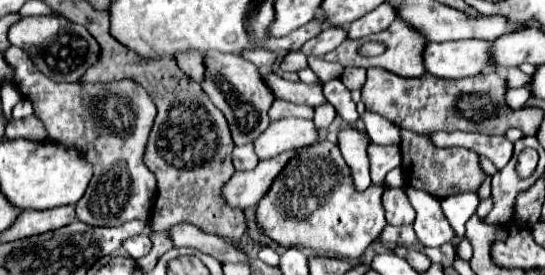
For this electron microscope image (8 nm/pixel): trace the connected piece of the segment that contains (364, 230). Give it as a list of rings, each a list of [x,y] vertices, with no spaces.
[[[324,141],[324,143],[314,143],[302,149],[296,149],[296,157],[292,157],[282,173],[274,179],[274,185],[268,189],[266,197],[256,207],[256,225],[262,235],[272,239],[274,243],[282,247],[294,247],[302,245],[308,249],[316,251],[326,251],[332,257],[342,257],[342,259],[356,259],[362,257],[366,247],[376,241],[386,227],[386,217],[384,217],[384,207],[382,207],[382,187],[368,187],[366,191],[356,191],[352,185],[350,169],[338,149],[336,143]]]

